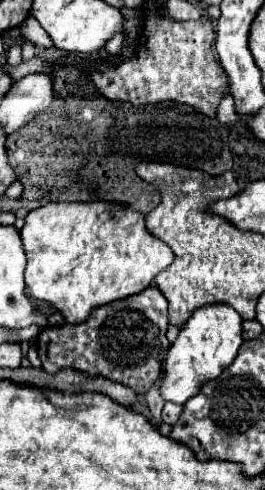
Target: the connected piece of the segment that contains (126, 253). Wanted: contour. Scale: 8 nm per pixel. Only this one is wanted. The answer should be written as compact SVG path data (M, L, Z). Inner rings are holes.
M58 202L58 204L44 204L42 208L32 210L26 216L26 224L22 228L24 252L28 258L26 266L26 288L28 292L38 298L46 300L62 312L64 320L68 322L82 322L90 316L90 310L138 294L146 286L150 286L158 272L172 264L174 254L170 246L150 236L146 232L144 214L118 204L118 202Z

